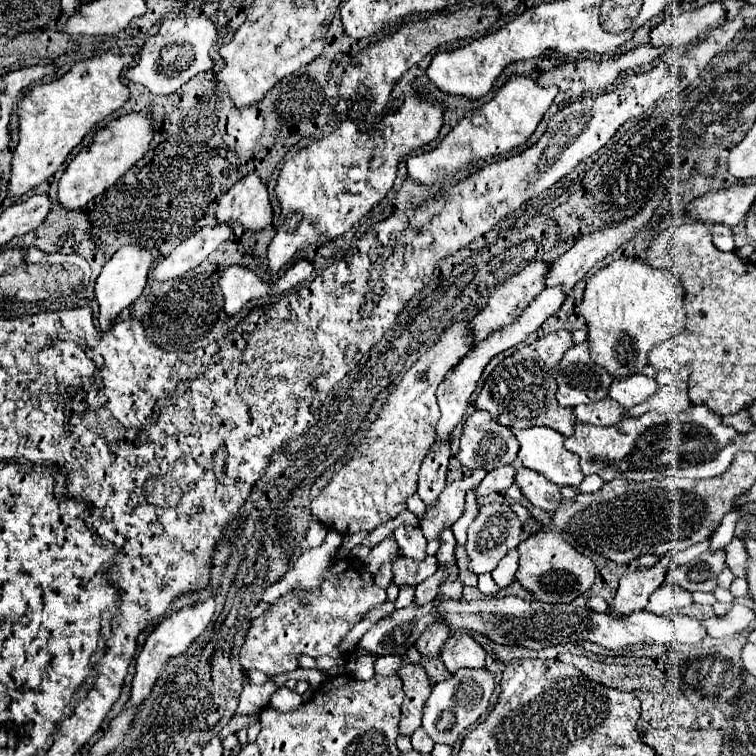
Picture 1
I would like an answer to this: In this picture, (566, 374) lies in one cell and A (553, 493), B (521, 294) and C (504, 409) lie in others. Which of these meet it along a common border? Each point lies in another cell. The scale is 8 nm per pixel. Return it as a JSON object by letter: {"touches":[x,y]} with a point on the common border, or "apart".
{"A":"apart","B":"apart","C":{"touches":[557,381]}}

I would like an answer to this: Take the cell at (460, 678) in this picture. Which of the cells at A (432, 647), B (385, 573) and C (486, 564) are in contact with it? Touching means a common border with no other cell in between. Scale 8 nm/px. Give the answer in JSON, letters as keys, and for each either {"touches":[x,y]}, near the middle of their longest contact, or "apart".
{"A":"apart","B":"apart","C":"apart"}

